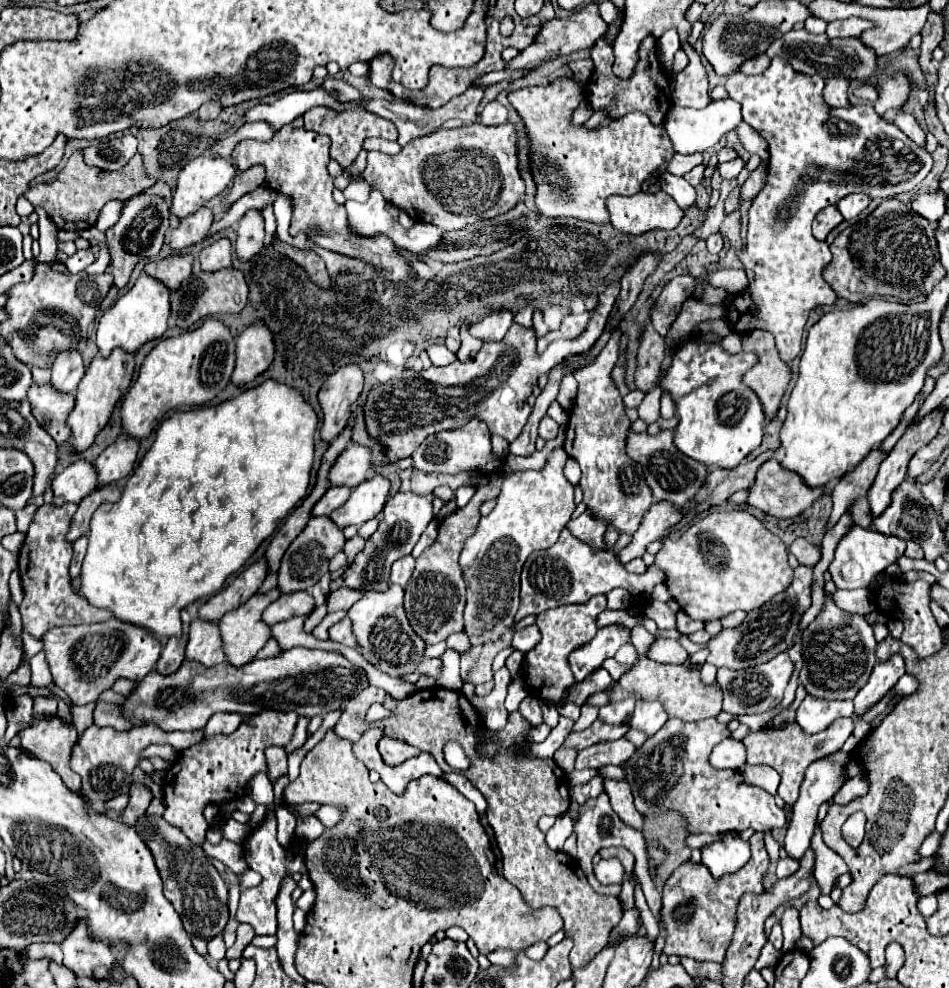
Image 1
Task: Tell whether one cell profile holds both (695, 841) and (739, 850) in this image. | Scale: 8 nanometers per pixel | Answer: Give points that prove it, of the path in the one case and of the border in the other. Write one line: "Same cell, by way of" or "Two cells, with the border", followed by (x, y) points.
Two cells, with the border (700, 850), (717, 841), (720, 841), (723, 835)

